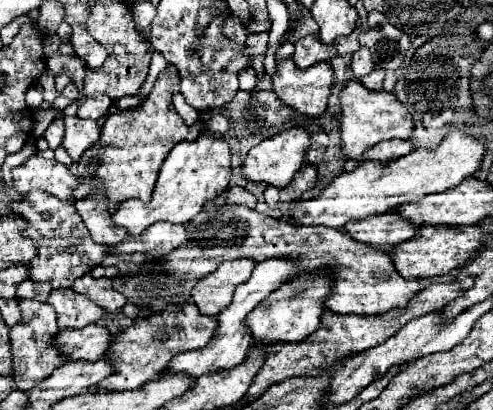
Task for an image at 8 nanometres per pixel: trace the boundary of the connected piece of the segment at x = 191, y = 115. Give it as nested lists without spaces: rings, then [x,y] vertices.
[[[175,94],[175,96],[173,96],[173,106],[175,106],[175,110],[183,116],[183,120],[185,120],[187,124],[191,124],[191,122],[195,122],[195,120],[201,118],[201,114],[199,114],[197,110],[193,110],[193,108],[183,100],[181,94]]]

